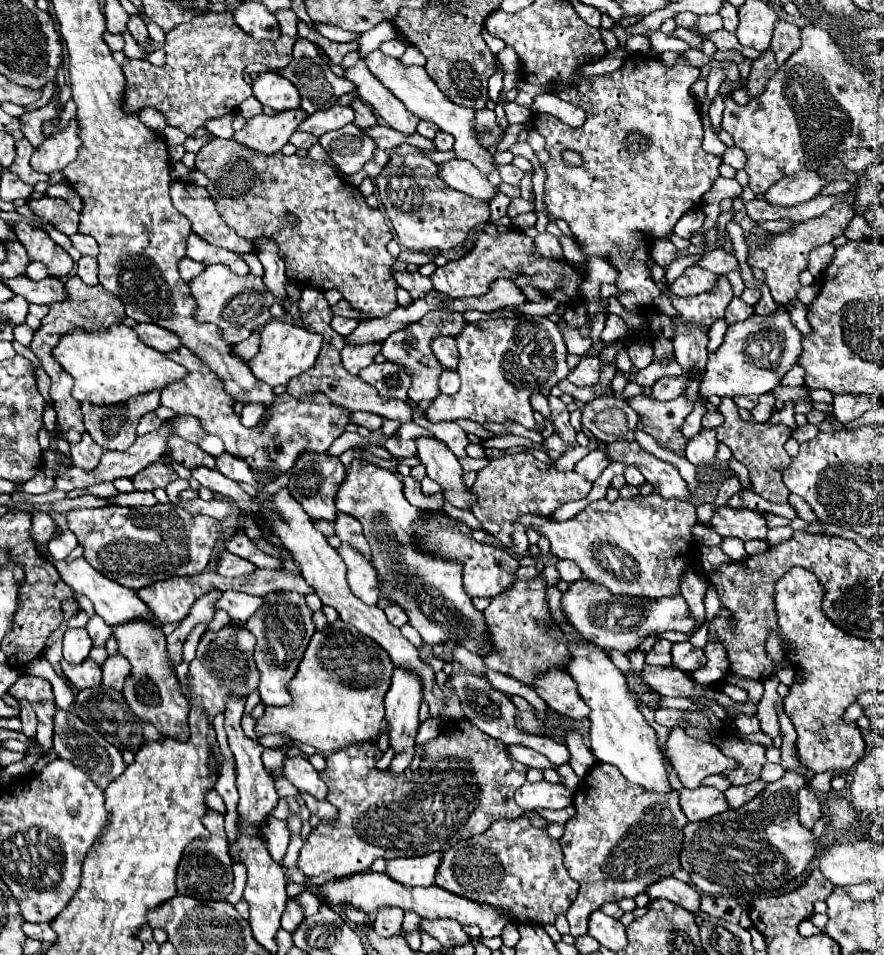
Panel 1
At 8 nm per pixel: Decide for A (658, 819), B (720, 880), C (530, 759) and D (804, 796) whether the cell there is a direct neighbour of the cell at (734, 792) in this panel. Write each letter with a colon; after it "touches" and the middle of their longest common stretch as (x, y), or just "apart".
A: apart
B: touches (751, 800)
C: apart
D: apart

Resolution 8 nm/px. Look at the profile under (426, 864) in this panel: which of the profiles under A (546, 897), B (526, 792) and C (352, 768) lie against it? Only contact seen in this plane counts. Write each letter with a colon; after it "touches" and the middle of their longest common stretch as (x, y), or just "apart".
A: touches (437, 868)
B: apart
C: touches (417, 855)

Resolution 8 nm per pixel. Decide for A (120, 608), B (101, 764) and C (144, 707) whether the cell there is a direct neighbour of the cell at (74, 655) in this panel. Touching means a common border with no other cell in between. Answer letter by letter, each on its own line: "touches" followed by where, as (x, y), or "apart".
A: apart
B: apart
C: apart

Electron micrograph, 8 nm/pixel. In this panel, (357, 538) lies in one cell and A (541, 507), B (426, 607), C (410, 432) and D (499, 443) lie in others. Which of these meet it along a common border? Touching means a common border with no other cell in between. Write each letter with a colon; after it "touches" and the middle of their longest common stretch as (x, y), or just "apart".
A: apart
B: touches (361, 529)
C: apart
D: apart

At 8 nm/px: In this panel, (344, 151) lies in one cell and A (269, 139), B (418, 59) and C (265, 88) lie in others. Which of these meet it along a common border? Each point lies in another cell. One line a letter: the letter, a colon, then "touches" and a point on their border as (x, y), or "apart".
A: apart
B: apart
C: apart

